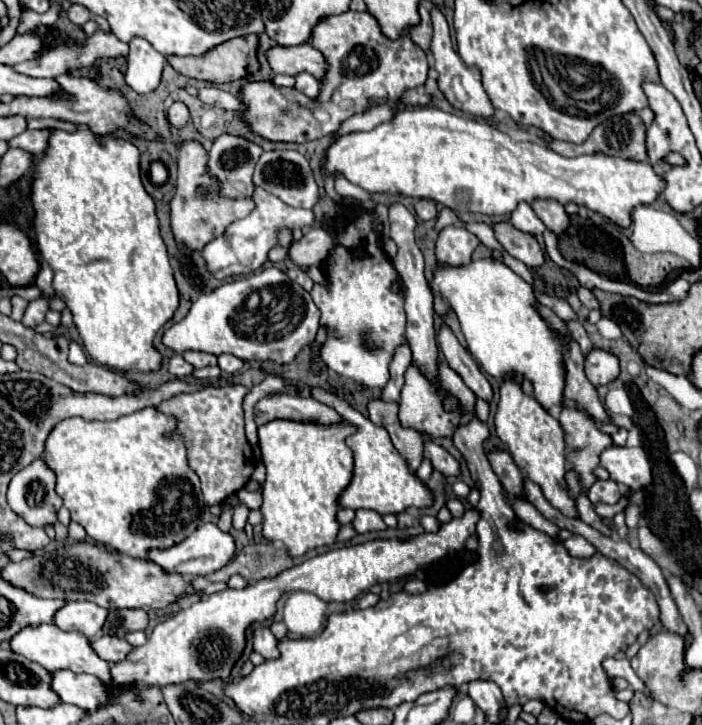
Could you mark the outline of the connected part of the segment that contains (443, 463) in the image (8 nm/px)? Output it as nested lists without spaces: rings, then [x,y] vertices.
[[[424,435],[424,457],[428,457],[434,465],[434,469],[438,469],[440,473],[444,473],[446,477],[458,477],[460,475],[460,461],[454,459],[446,449],[438,447],[436,443],[432,443],[426,435]]]

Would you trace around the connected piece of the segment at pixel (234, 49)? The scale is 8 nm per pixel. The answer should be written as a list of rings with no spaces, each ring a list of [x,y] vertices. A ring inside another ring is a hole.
[[[246,35],[246,37],[236,37],[232,41],[226,41],[222,45],[218,45],[216,49],[208,51],[206,55],[200,57],[168,57],[168,63],[182,75],[192,77],[192,79],[204,79],[210,83],[230,83],[236,79],[244,79],[246,75],[254,73],[260,69],[260,63],[256,59],[256,51],[258,51],[258,35]]]

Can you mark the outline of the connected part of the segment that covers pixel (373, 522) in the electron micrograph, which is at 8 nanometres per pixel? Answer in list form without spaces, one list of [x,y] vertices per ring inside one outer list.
[[[358,509],[352,523],[354,523],[354,527],[356,527],[358,533],[386,529],[386,523],[382,521],[382,515],[376,513],[376,511],[368,511],[368,509]]]

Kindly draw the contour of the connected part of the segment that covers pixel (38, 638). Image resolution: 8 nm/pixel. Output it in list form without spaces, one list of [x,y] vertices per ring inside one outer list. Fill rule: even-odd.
[[[38,625],[38,627],[26,627],[22,629],[18,635],[12,637],[10,641],[12,651],[18,655],[24,655],[26,659],[46,667],[48,671],[56,671],[56,669],[70,669],[74,673],[90,673],[102,681],[110,681],[110,665],[108,661],[100,659],[96,655],[96,651],[90,645],[90,639],[84,637],[82,633],[76,631],[62,631],[56,625]]]

